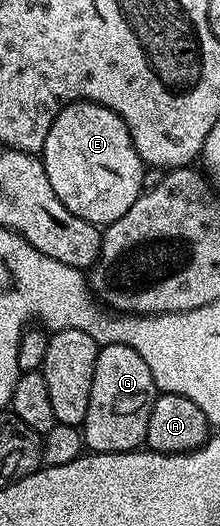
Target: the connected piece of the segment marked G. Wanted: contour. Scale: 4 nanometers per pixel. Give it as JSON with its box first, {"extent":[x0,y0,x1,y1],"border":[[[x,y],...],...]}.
{"extent":[84,344,156,452],"border":[[[104,344],[98,349],[92,378],[92,398],[84,425],[84,444],[90,452],[133,452],[143,447],[150,407],[156,389],[152,370],[127,344]]]}

